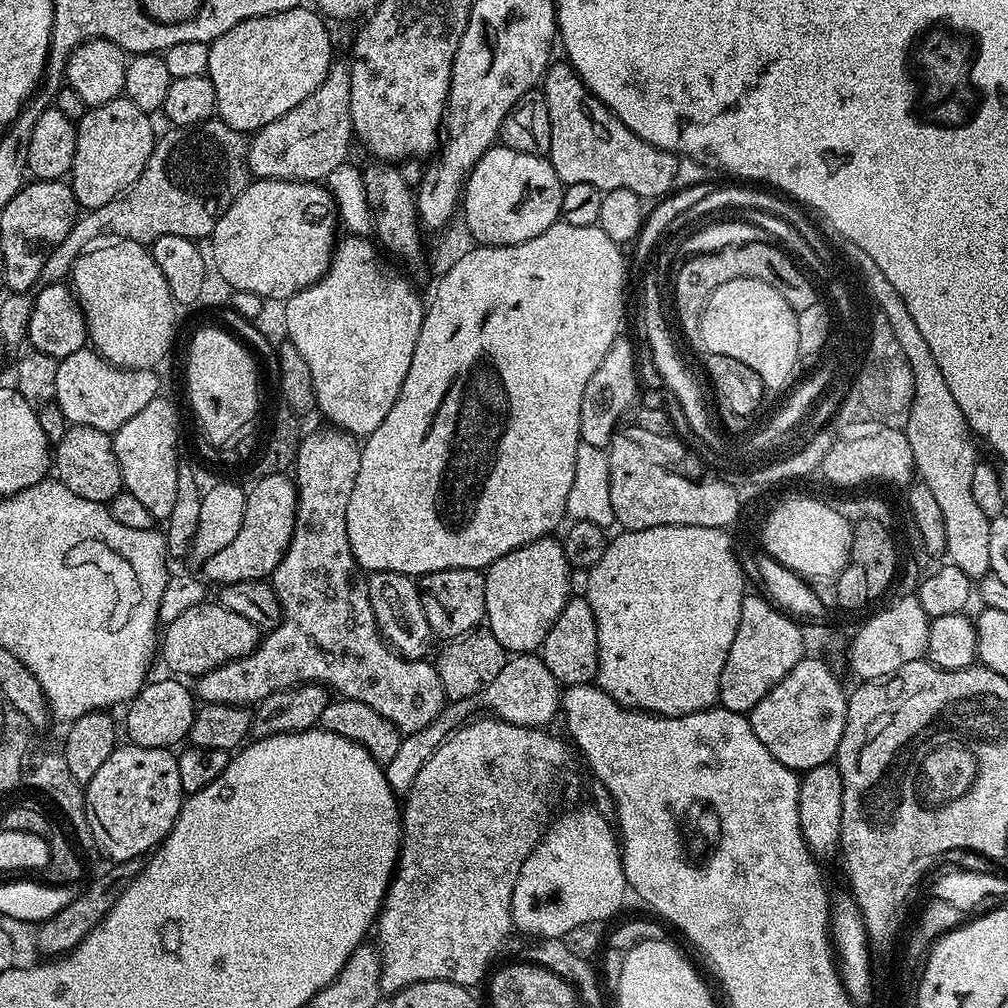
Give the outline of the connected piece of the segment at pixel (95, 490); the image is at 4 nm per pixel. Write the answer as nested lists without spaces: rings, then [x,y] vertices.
[[[71,425],[66,434],[62,434],[62,438],[55,441],[54,472],[67,488],[78,494],[78,498],[90,498],[90,502],[105,506],[124,486],[122,470],[114,454],[112,436],[102,430],[94,430],[94,426]]]

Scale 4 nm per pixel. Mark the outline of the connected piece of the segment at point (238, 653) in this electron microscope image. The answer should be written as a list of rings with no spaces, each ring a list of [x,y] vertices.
[[[205,602],[190,606],[190,610],[184,611],[179,618],[174,618],[174,622],[166,625],[158,644],[158,652],[161,657],[164,655],[164,664],[172,671],[169,673],[180,678],[199,678],[226,662],[250,654],[261,639],[261,629],[256,628],[254,622],[226,610],[226,606],[218,602]]]

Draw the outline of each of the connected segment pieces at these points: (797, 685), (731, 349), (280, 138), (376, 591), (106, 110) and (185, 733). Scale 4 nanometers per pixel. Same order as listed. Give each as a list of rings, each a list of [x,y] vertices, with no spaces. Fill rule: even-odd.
[[[816,654],[805,655],[794,670],[790,670],[790,674],[786,674],[786,678],[782,678],[782,682],[778,682],[778,686],[774,686],[774,690],[770,690],[770,694],[766,694],[766,698],[747,713],[758,742],[762,742],[762,746],[782,762],[782,766],[797,774],[829,763],[836,755],[838,742],[842,742],[842,730],[846,726],[846,688],[844,692],[839,678],[822,659]]]
[[[734,278],[718,286],[701,316],[701,338],[705,353],[740,357],[742,362],[764,372],[768,386],[781,388],[788,380],[788,367],[798,359],[798,322],[787,304],[787,295],[754,278]]]
[[[333,63],[332,69],[324,84],[310,98],[298,102],[294,110],[290,110],[282,118],[270,122],[251,137],[248,145],[246,163],[251,175],[266,180],[310,180],[313,182],[327,181],[328,175],[337,170],[349,159],[348,147],[354,144],[352,119],[350,118],[350,74],[348,64]]]
[[[374,572],[367,581],[368,597],[381,636],[407,660],[425,659],[429,655],[427,652],[433,651],[434,633],[430,622],[426,622],[426,610],[422,610],[419,583],[401,572]]]
[[[117,98],[89,107],[88,113],[76,124],[76,145],[74,146],[74,162],[70,173],[72,193],[81,209],[91,210],[98,206],[106,206],[114,198],[118,198],[131,188],[133,182],[144,173],[148,159],[156,148],[158,132],[152,129],[153,117],[144,112],[127,98]]]
[[[168,678],[172,680],[156,680],[145,683],[144,687],[132,697],[127,705],[128,713],[122,720],[122,732],[126,735],[127,743],[146,746],[147,748],[175,749],[179,740],[189,739],[192,723],[196,717],[198,707],[197,697],[193,689],[184,685],[180,678]]]

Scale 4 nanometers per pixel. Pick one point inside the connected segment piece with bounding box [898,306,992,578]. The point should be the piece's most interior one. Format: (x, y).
(938, 432)

